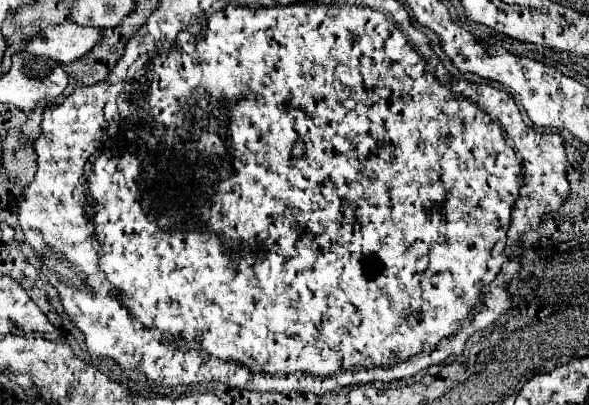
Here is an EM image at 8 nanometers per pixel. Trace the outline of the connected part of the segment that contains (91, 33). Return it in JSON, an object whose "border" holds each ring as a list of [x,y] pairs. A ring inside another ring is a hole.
{"border":[[[65,22],[59,26],[47,26],[47,30],[35,34],[25,50],[37,56],[47,56],[59,64],[69,64],[85,56],[99,42],[99,36],[101,28]]]}

